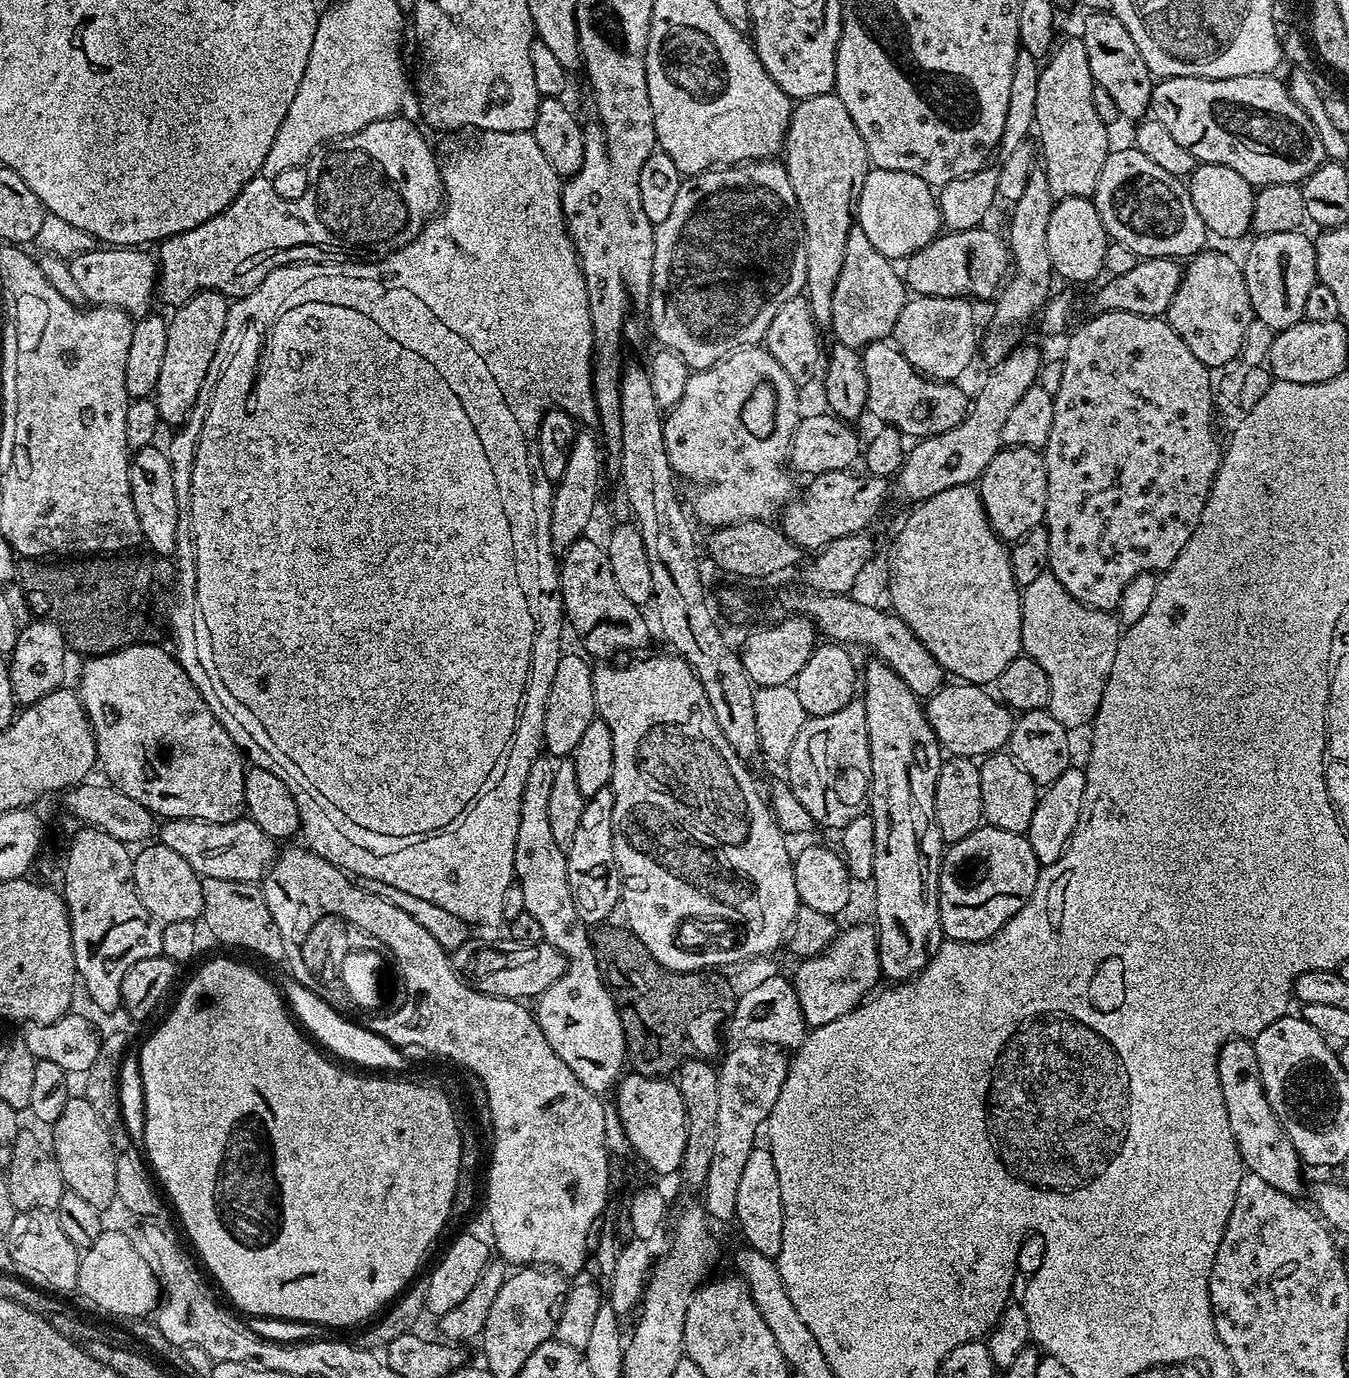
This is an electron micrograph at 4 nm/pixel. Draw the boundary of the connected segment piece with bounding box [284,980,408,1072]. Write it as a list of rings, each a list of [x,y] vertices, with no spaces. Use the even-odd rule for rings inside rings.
[[[293,980],[287,983],[287,986],[284,986],[284,997],[293,1017],[333,1057],[341,1061],[346,1060],[344,1062],[348,1064],[352,1062],[354,1064],[351,1065],[355,1067],[374,1072],[391,1072],[390,1070],[402,1070],[407,1066],[408,1062],[403,1054],[405,1051],[399,1045],[390,1043],[377,1032],[370,1031],[369,1028],[356,1024],[348,1017],[341,1015],[329,1003],[310,991],[308,987],[302,986],[301,983]]]

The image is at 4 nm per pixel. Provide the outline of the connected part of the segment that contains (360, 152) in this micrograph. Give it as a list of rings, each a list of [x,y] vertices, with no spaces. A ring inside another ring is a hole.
[[[397,114],[370,122],[370,126],[340,137],[321,158],[320,169],[314,172],[314,183],[302,198],[278,198],[271,180],[261,175],[255,176],[246,182],[238,198],[234,198],[226,210],[202,226],[194,226],[194,230],[186,230],[171,236],[169,240],[159,241],[159,299],[164,299],[169,309],[175,310],[200,292],[220,292],[229,298],[245,296],[262,286],[266,274],[287,264],[377,261],[414,242],[424,229],[424,212],[439,213],[446,199],[441,161],[436,161],[427,138],[420,133],[421,125],[415,122],[407,120],[404,114]]]

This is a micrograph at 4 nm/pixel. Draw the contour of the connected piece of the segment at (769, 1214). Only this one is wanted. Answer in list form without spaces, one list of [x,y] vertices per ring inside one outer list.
[[[757,1146],[746,1158],[742,1178],[738,1185],[735,1223],[740,1223],[743,1243],[758,1250],[758,1254],[775,1257],[782,1250],[782,1189],[778,1186],[778,1169],[767,1146]]]

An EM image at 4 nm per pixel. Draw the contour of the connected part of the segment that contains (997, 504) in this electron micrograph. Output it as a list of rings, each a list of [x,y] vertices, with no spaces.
[[[1001,447],[990,458],[990,466],[980,475],[978,491],[990,526],[1005,542],[1019,542],[1030,530],[1044,523],[1048,501],[1046,462],[1043,451],[1034,448]]]

